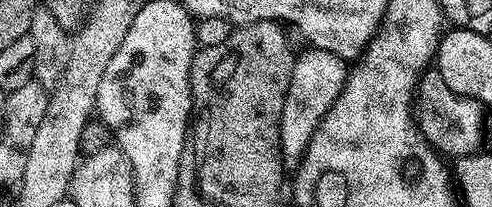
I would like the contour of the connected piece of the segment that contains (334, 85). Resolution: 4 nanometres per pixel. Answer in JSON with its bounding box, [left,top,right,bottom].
[281,46,346,161]

